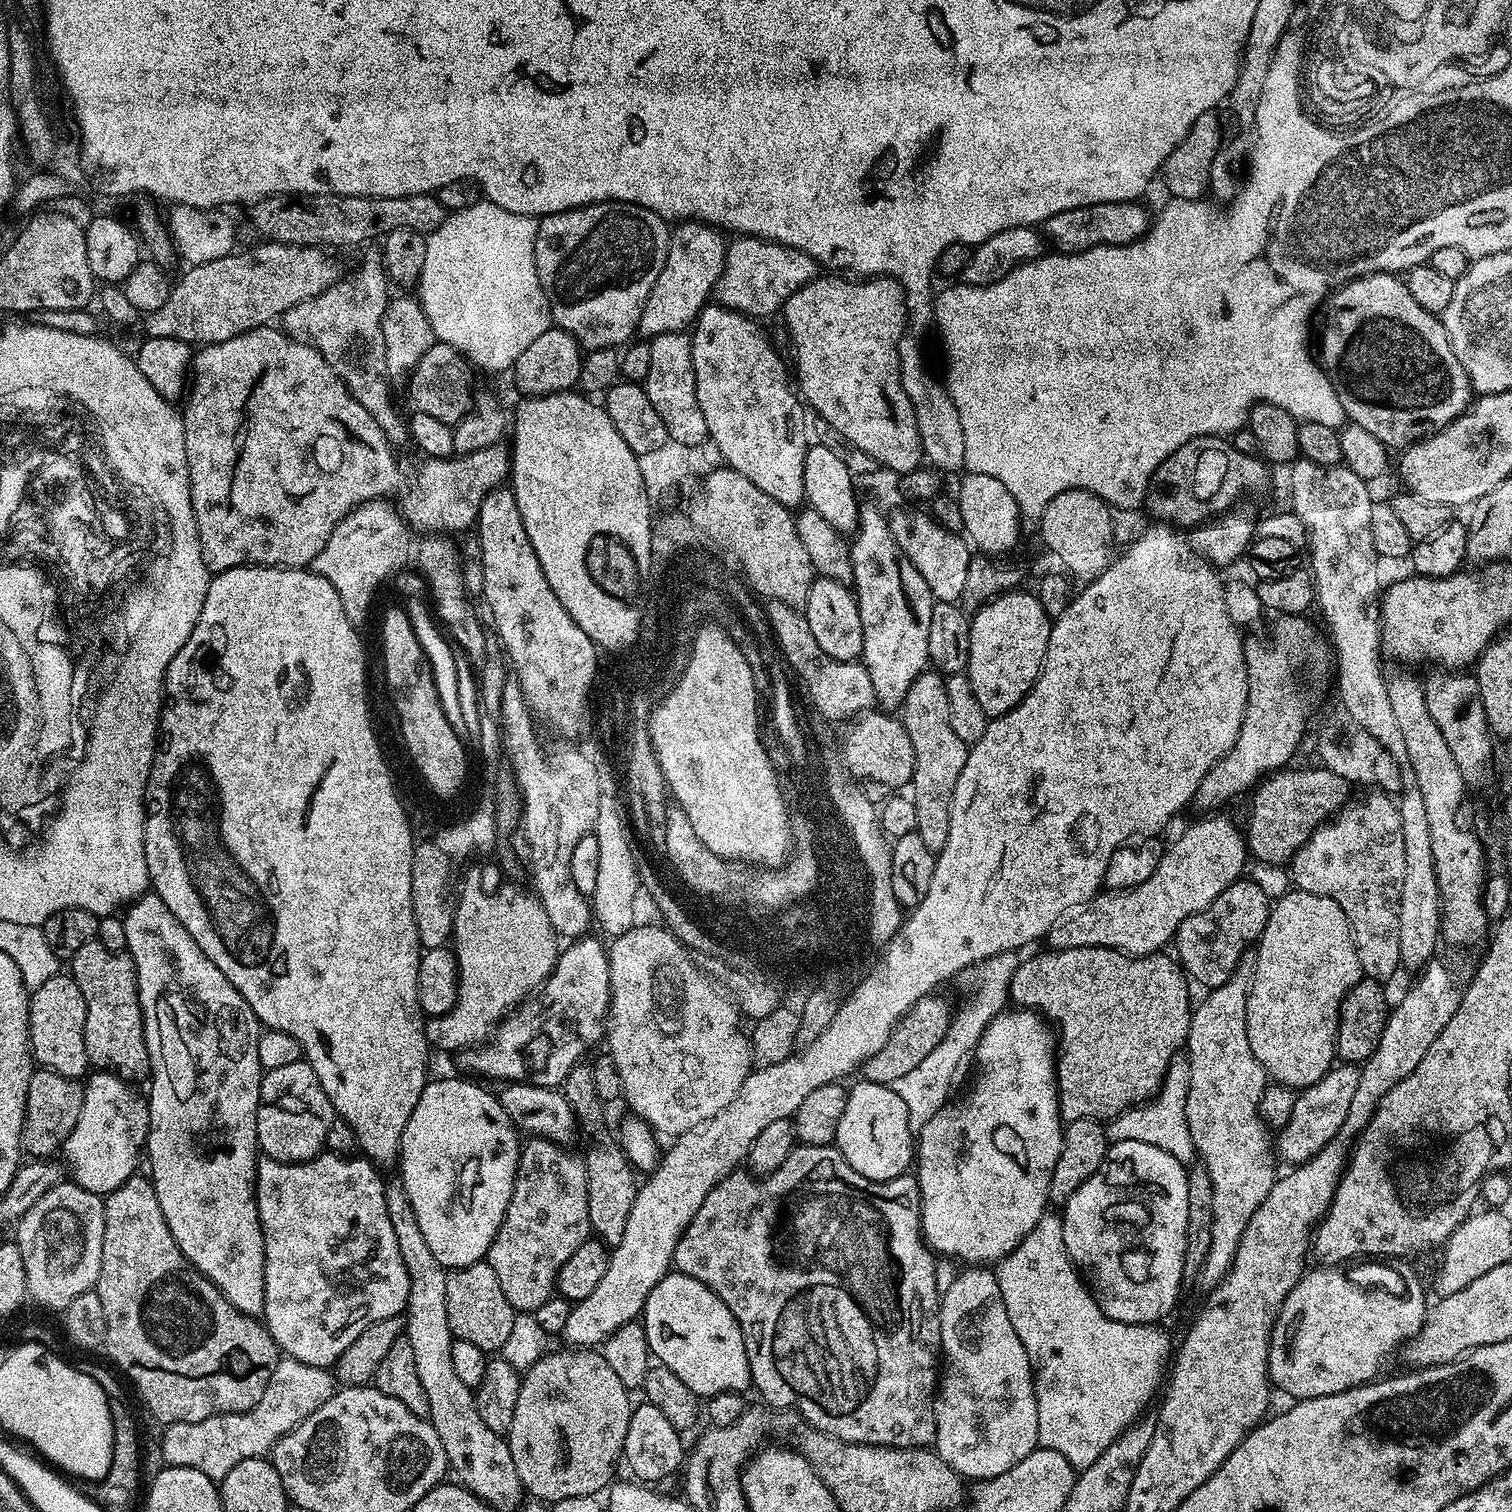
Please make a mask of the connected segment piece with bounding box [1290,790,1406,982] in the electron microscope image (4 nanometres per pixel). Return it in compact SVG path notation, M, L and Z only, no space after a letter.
M1371 790L1372 792L1368 792L1365 794L1365 796L1360 796L1357 798L1349 799L1348 803L1344 805L1343 808L1340 809L1339 812L1335 813L1333 815L1332 819L1325 820L1324 823L1318 825L1317 828L1315 828L1314 831L1311 832L1311 834L1308 836L1308 840L1302 847L1296 851L1292 855L1291 861L1290 861L1290 880L1293 885L1299 891L1302 892L1309 892L1310 894L1322 894L1323 896L1329 896L1330 898L1334 898L1334 902L1338 902L1338 906L1342 906L1342 910L1346 914L1346 918L1350 922L1350 926L1352 927L1352 937L1354 938L1354 942L1356 943L1356 953L1358 954L1358 962L1360 963L1360 971L1363 973L1365 977L1369 980L1379 980L1381 982L1388 982L1388 979L1391 978L1392 975L1395 974L1396 971L1401 971L1402 965L1400 962L1400 947L1398 946L1398 938L1400 935L1398 934L1398 906L1400 905L1400 895L1402 894L1402 873L1406 870L1406 850L1402 850L1402 818L1400 817L1400 810L1397 804L1397 801L1393 799L1389 793L1381 792L1379 790Z

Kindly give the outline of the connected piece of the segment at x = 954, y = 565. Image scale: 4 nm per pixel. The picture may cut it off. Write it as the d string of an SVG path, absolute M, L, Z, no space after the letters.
M900 508L888 516L888 525L890 534L894 534L894 542L898 542L900 553L912 563L918 574L922 574L922 582L926 582L933 601L957 603L962 594L962 586L966 586L966 570L970 570L970 562L974 555L969 541L960 532L946 530L946 526L942 526L927 511L911 512L908 508Z

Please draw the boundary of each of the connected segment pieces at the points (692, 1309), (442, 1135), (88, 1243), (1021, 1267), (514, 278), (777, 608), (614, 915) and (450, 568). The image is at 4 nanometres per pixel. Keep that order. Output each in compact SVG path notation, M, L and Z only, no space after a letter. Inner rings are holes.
M675 1270L669 1271L662 1282L658 1282L654 1290L650 1290L644 1303L642 1323L649 1353L655 1359L657 1356L660 1359L657 1361L663 1367L674 1370L674 1374L678 1374L678 1378L682 1378L682 1382L686 1382L686 1386L690 1386L696 1396L707 1398L723 1392L744 1394L749 1391L752 1371L746 1358L746 1342L742 1338L740 1323L736 1321L734 1314L730 1314L730 1306L726 1306L726 1302L722 1302L722 1298L718 1298L714 1290L698 1282L698 1278L690 1278Z
M468 1078L460 1079L464 1080L433 1079L425 1084L422 1090L422 1098L418 1098L418 1106L414 1106L414 1114L410 1114L410 1122L406 1122L406 1130L402 1134L398 1157L398 1169L400 1168L401 1172L399 1172L399 1175L406 1186L406 1194L410 1194L410 1203L414 1205L414 1214L418 1217L418 1226L422 1229L422 1234L426 1237L426 1242L430 1245L430 1251L434 1253L434 1258L438 1258L438 1262L442 1262L442 1266L446 1270L455 1270L457 1268L465 1268L471 1264L478 1264L487 1257L490 1246L502 1226L502 1218L506 1214L506 1206L510 1206L510 1194L514 1190L514 1178L518 1170L522 1147L522 1140L518 1135L518 1130L510 1122L506 1110L502 1110L497 1093L495 1091L487 1092L480 1085L483 1083L473 1082Z
M74 1182L56 1184L50 1190L46 1190L46 1194L42 1194L42 1198L38 1198L38 1202L34 1202L34 1206L30 1206L30 1210L26 1210L24 1217L15 1225L14 1231L16 1231L14 1242L22 1254L22 1266L26 1268L26 1286L31 1303L41 1304L44 1308L63 1310L67 1304L74 1302L74 1298L78 1298L78 1294L95 1289L98 1270L102 1266L102 1234L104 1233L104 1200L97 1193L86 1190Z
M1044 1215L1038 1222L1038 1226L1034 1226L1034 1230L1030 1230L1030 1234L1026 1234L1026 1238L1020 1240L1019 1244L1016 1245L1016 1249L1010 1255L1004 1256L995 1265L994 1271L998 1282L998 1290L1002 1290L1002 1302L1006 1302L1006 1315L1010 1318L1010 1326L1014 1326L1014 1334L1018 1334L1022 1346L1026 1346L1028 1360L1032 1363L1032 1371L1036 1382L1036 1401L1038 1402L1039 1447L1058 1450L1058 1454L1062 1454L1062 1458L1066 1458L1066 1462L1070 1462L1070 1466L1077 1470L1094 1466L1094 1462L1098 1462L1102 1450L1106 1450L1106 1446L1110 1446L1110 1442L1114 1442L1128 1427L1136 1423L1141 1413L1147 1409L1144 1407L1151 1402L1156 1387L1158 1387L1157 1392L1161 1387L1162 1377L1166 1372L1164 1362L1167 1358L1169 1361L1170 1358L1167 1334L1163 1332L1163 1327L1154 1324L1127 1324L1126 1322L1112 1320L1096 1305L1095 1296L1086 1287L1081 1273L1077 1271L1068 1256L1066 1242L1064 1241L1064 1222L1059 1215Z
M487 198L481 199L479 204L470 206L461 212L445 215L442 226L438 230L427 233L426 236L426 262L422 262L422 274L418 281L418 299L422 310L426 310L426 318L430 318L430 330L434 330L437 341L448 344L461 353L465 360L471 362L477 369L485 368L488 372L504 372L516 367L518 358L535 340L540 337L552 324L552 314L548 311L548 299L544 293L542 282L538 278L536 259L534 258L534 242L536 241L535 216L510 214L510 210L502 210L502 206L492 204Z
M767 601L768 624L784 651L787 667L791 669L795 679L808 691L811 707L821 717L839 722L848 722L861 714L867 714L877 707L874 698L874 686L870 683L870 674L860 660L835 660L818 646L810 630L810 622L806 622L803 611L786 606L786 602ZM792 668L793 670L792 670ZM852 716L852 717L851 717Z
M608 794L601 795L598 802L598 818L594 834L598 838L598 887L590 898L592 914L599 927L621 932L631 920L631 900L635 892L635 872L632 871L632 859L625 843L625 831L621 828L625 817L620 815L616 800Z
M428 534L423 537L420 549L415 549L414 560L420 563L420 572L428 583L428 592L432 595L431 607L434 616L442 625L443 631L450 637L451 643L475 666L484 664L488 652L488 636L484 633L484 624L476 617L472 609L473 601L463 588L463 578L460 576L461 557L457 545L451 544L444 534Z

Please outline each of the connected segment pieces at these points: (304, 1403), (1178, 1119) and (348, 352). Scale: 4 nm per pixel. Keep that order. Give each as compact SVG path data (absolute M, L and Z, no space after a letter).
M287 1358L281 1359L270 1382L258 1398L258 1402L245 1412L227 1412L221 1416L211 1416L202 1422L178 1422L163 1429L164 1437L160 1440L160 1452L164 1455L163 1463L173 1468L193 1468L202 1470L206 1478L222 1481L238 1462L255 1456L267 1457L272 1447L290 1430L294 1430L322 1402L326 1402L334 1391L334 1376L327 1368L306 1366Z
M1177 1058L1168 1067L1164 1076L1164 1085L1151 1100L1129 1108L1120 1116L1107 1121L1106 1131L1109 1141L1133 1140L1158 1146L1166 1154L1174 1154L1178 1162L1188 1166L1197 1159L1196 1147L1190 1138L1190 1126L1186 1122L1186 1094L1190 1094L1190 1070L1187 1059Z
M379 259L368 260L349 280L341 278L313 300L298 302L298 306L285 312L282 328L293 340L319 350L338 378L342 378L350 394L370 410L374 422L382 426L388 441L400 446L403 440L409 439L408 425L403 419L399 420L392 409L386 342L382 342L382 314L386 314L390 299L388 284L390 277L384 271L383 263Z

